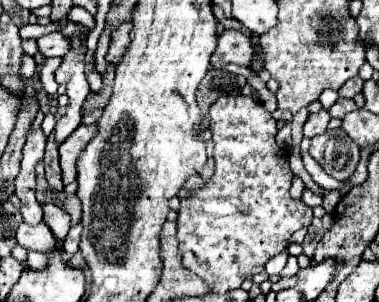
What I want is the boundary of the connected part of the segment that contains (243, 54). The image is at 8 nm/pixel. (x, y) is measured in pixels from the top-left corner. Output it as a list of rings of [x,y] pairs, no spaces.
[[[224,30],[218,36],[218,46],[212,54],[212,68],[220,68],[220,64],[240,64],[250,66],[252,62],[252,44],[250,38],[240,30]]]

